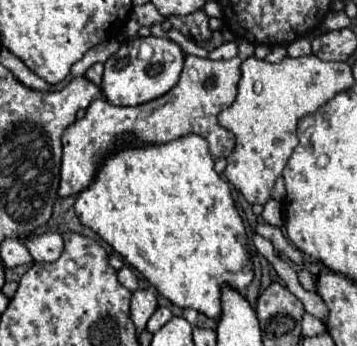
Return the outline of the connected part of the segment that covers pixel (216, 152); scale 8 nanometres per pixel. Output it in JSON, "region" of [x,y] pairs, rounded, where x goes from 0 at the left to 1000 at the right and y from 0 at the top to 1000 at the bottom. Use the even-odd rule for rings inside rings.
{"region":[[[661,110],[667,156],[647,173],[585,173],[557,162],[518,162],[518,191],[507,231],[457,277],[406,295],[395,306],[317,306],[294,283],[266,283],[238,335],[210,347],[176,382],[176,480],[171,480],[171,538],[165,566],[216,566],[232,555],[277,497],[283,474],[328,428],[350,422],[350,387],[373,387],[361,422],[406,428],[417,416],[468,416],[524,387],[557,387],[585,410],[585,439],[597,462],[636,457],[658,428],[658,393],[608,353],[608,329],[647,306],[669,237],[669,185],[709,156],[709,127]]]}

